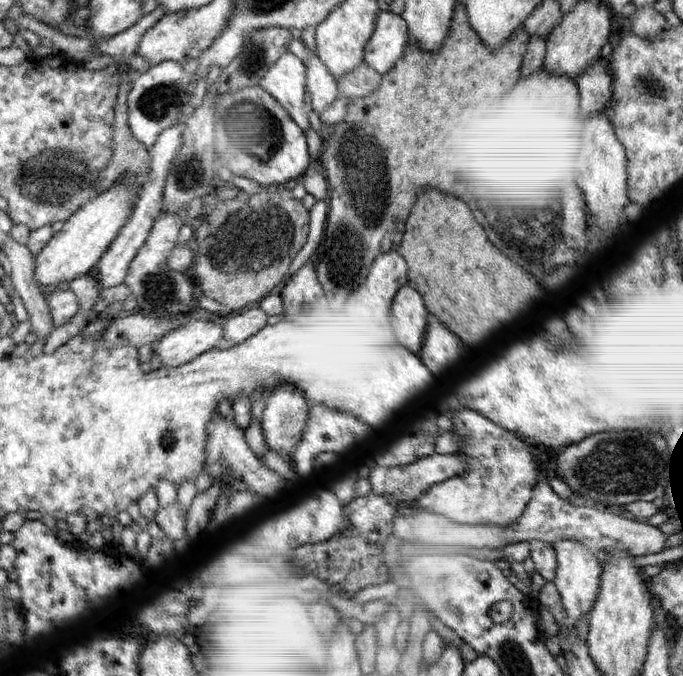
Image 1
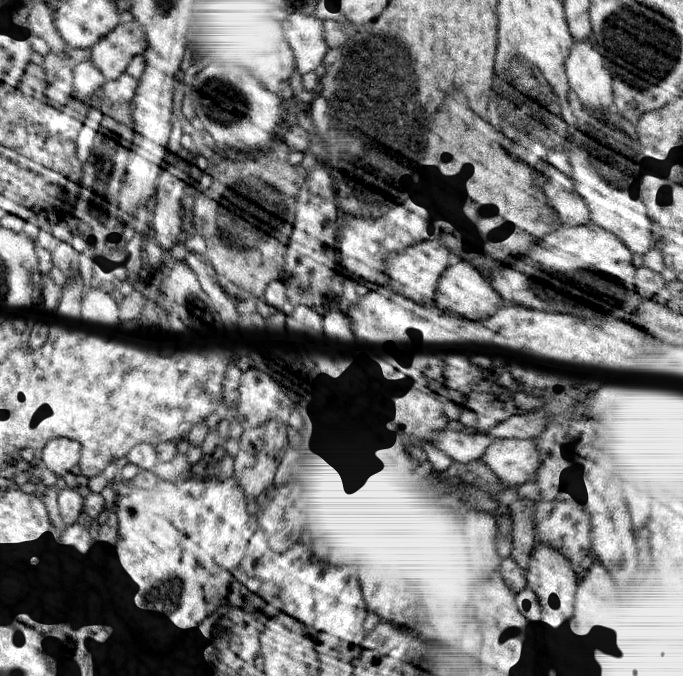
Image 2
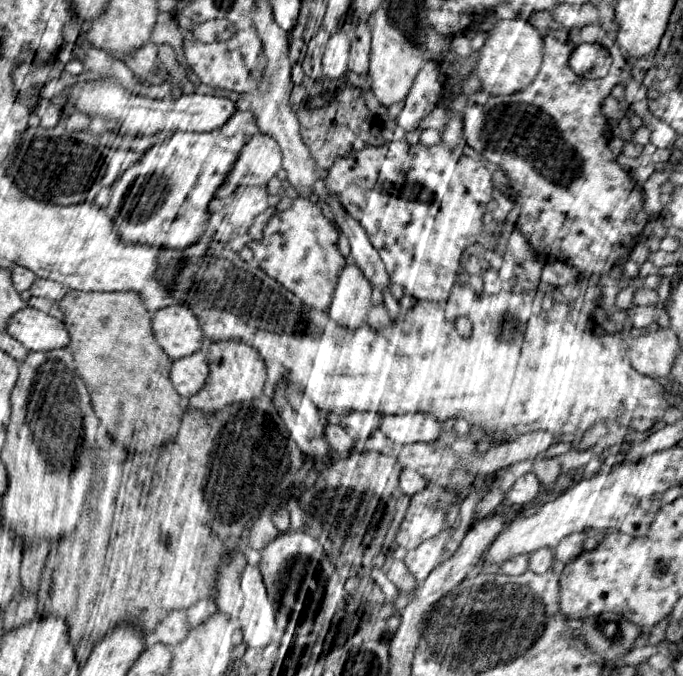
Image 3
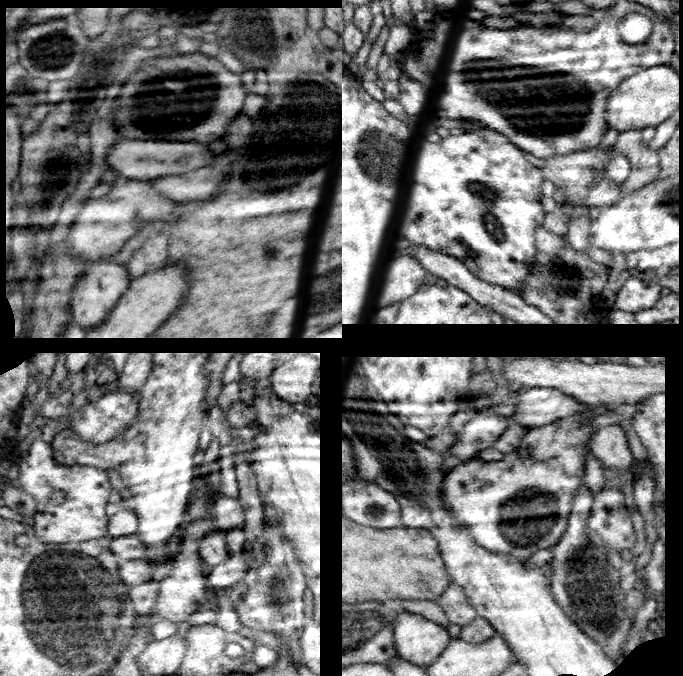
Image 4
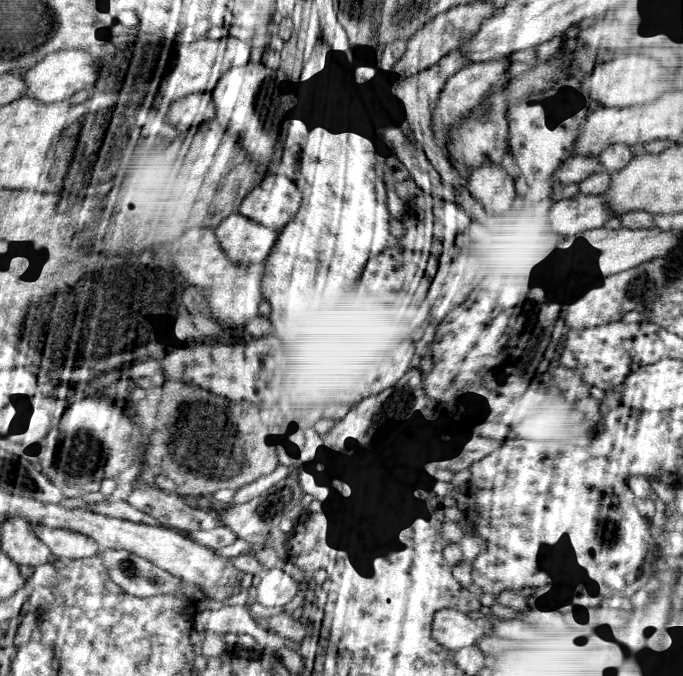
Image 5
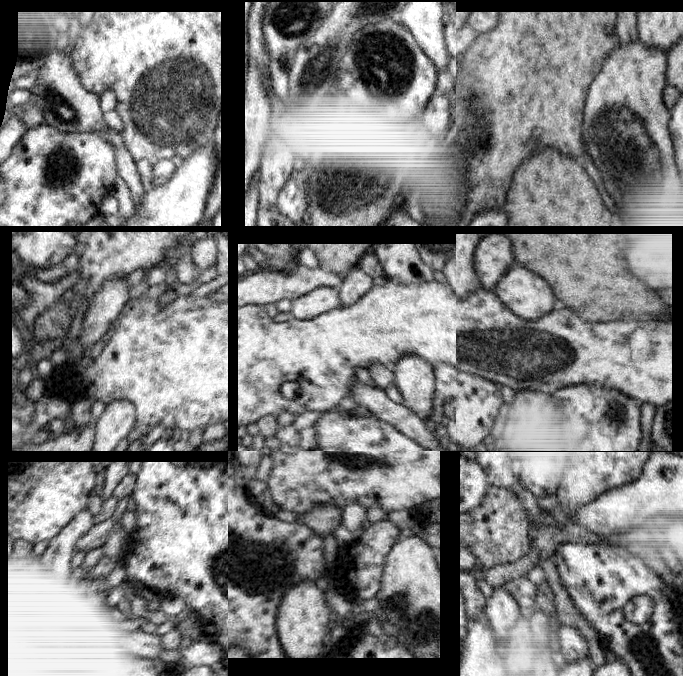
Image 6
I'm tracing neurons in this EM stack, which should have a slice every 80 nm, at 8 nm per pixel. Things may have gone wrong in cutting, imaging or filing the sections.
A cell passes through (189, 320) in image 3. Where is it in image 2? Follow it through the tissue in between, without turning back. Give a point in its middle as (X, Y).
(466, 291)

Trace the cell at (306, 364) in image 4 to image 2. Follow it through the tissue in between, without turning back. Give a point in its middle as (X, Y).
(62, 454)

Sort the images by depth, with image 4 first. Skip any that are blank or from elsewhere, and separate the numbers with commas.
4, 3, 6, 1, 5, 2

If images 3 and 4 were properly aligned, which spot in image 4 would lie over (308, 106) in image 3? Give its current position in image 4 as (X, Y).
(599, 319)

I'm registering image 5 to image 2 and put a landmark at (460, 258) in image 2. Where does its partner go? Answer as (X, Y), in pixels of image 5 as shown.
(234, 208)

